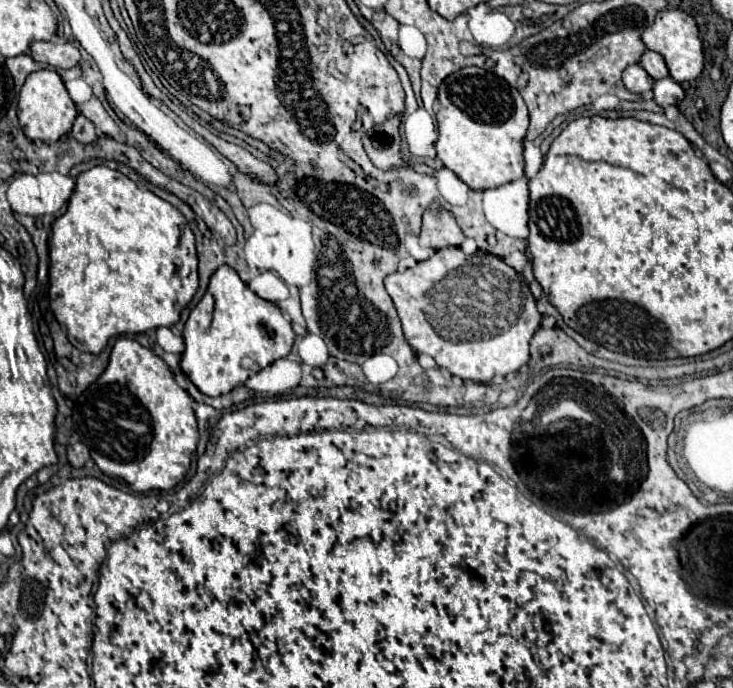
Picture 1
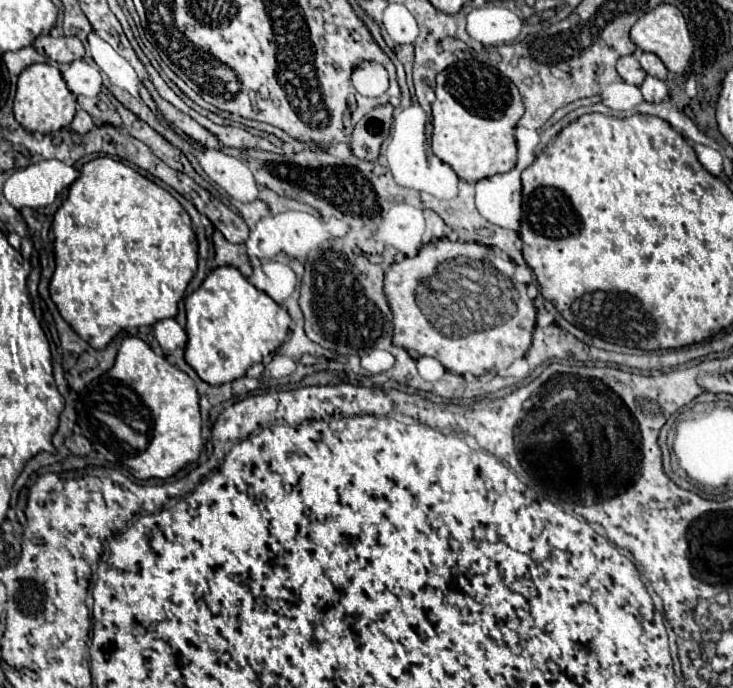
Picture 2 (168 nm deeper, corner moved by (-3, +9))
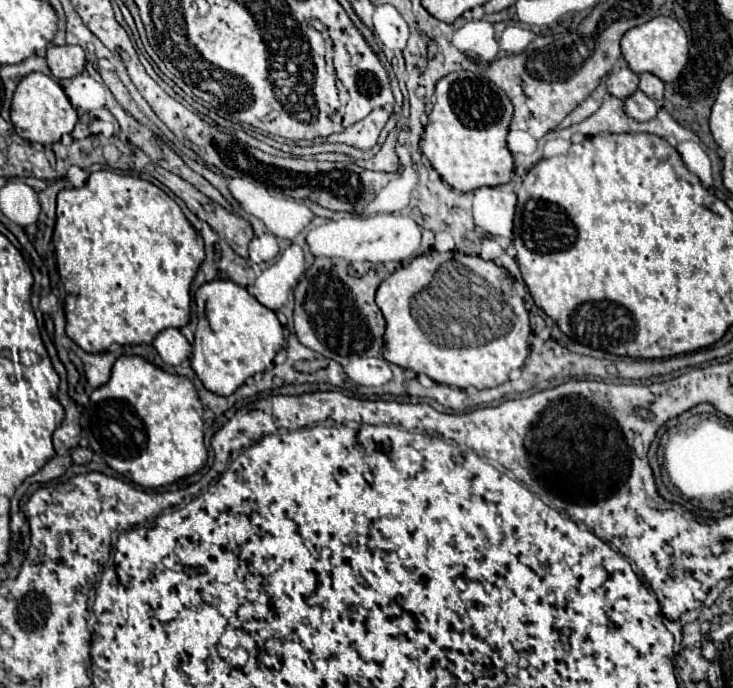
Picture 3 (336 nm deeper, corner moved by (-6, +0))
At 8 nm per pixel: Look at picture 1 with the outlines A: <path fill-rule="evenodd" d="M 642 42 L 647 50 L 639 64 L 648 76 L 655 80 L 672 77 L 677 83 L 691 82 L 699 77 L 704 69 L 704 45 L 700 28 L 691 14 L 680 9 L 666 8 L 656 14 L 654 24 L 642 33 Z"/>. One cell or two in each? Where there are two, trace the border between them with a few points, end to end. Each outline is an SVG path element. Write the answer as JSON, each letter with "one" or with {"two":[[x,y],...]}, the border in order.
{"A":{"two":[[647,49],[655,50],[664,59],[669,75]]}}

